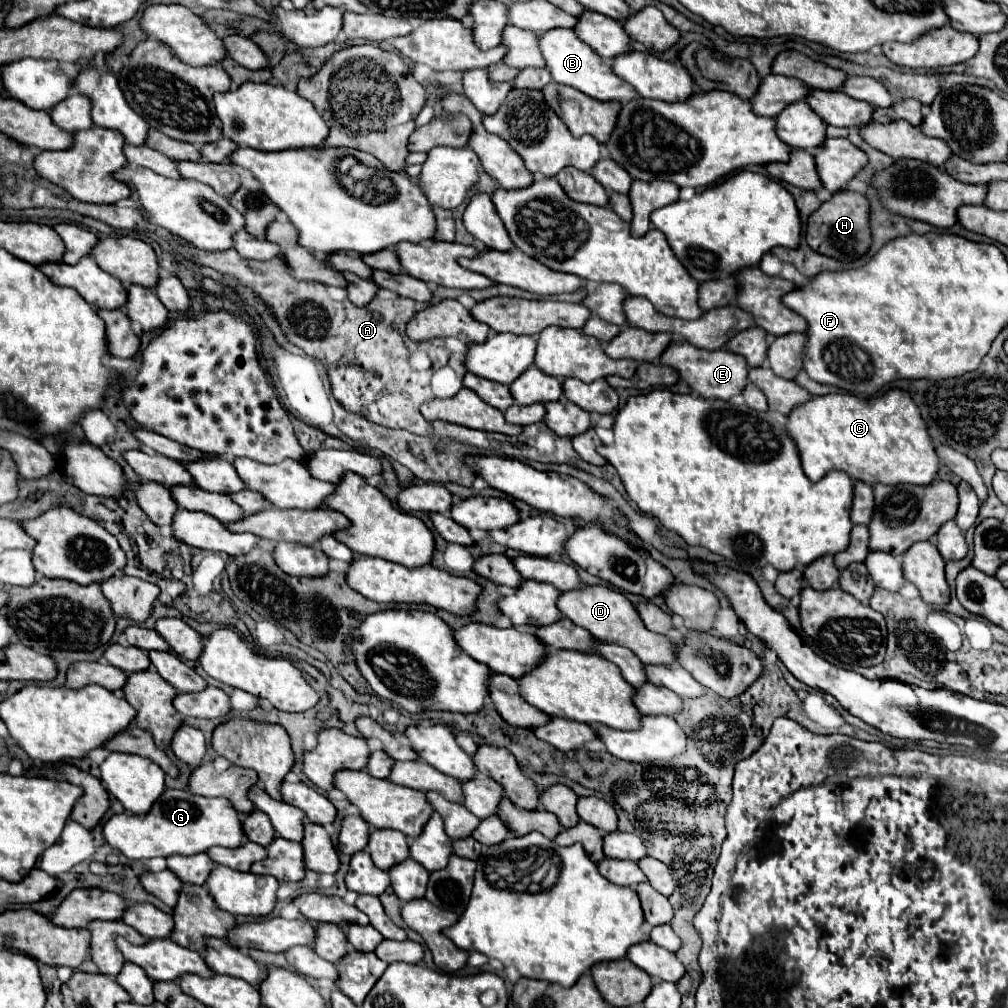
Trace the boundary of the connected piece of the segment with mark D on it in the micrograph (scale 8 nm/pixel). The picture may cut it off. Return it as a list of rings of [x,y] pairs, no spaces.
[[[583,586],[583,588],[567,590],[561,592],[561,596],[557,598],[557,606],[563,618],[569,618],[573,624],[585,628],[587,632],[591,632],[593,638],[601,642],[613,642],[629,648],[637,658],[641,658],[643,664],[675,662],[675,646],[669,642],[669,638],[647,630],[643,622],[639,622],[639,614],[635,606],[617,590],[611,590],[607,586]]]

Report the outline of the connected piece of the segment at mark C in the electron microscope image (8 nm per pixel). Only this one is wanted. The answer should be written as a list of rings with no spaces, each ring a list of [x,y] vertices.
[[[889,390],[883,396],[871,396],[871,398],[859,398],[853,394],[827,394],[827,396],[815,396],[803,406],[795,408],[793,414],[787,418],[787,430],[791,438],[795,440],[801,464],[811,482],[819,482],[827,472],[831,470],[843,470],[855,480],[867,482],[867,484],[915,484],[915,486],[929,486],[937,480],[939,472],[939,456],[935,452],[933,440],[929,436],[929,428],[925,420],[921,418],[919,408],[911,400],[911,396],[905,390]]]

